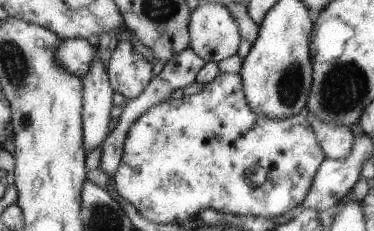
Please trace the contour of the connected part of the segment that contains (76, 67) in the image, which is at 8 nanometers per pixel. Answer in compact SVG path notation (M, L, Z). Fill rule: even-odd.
M64 39L57 49L57 61L68 73L83 78L92 68L97 50L94 42L88 39Z

